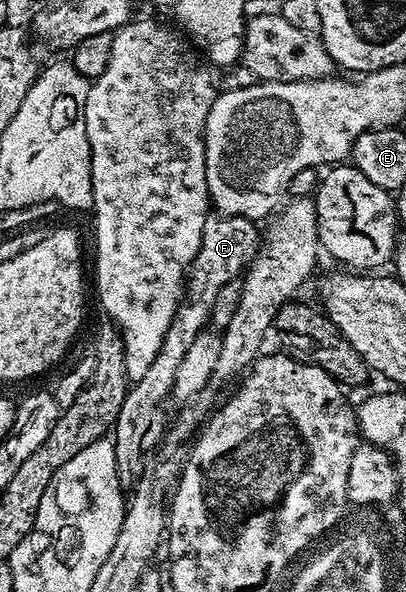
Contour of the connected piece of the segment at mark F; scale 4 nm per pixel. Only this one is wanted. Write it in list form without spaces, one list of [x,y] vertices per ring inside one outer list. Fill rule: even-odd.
[[[210,213],[206,217],[206,225],[202,229],[202,245],[194,261],[186,269],[184,294],[174,313],[174,321],[170,321],[170,329],[166,329],[166,337],[162,337],[158,357],[154,357],[154,362],[150,364],[150,369],[146,369],[142,379],[129,386],[122,401],[122,409],[118,409],[114,428],[114,453],[121,488],[131,488],[145,474],[144,458],[159,448],[166,434],[164,402],[169,402],[174,389],[178,365],[182,365],[186,353],[190,353],[194,337],[198,337],[198,333],[209,326],[219,291],[226,285],[237,282],[256,257],[262,241],[261,228],[259,230],[256,227],[259,226],[253,220],[240,215]]]

